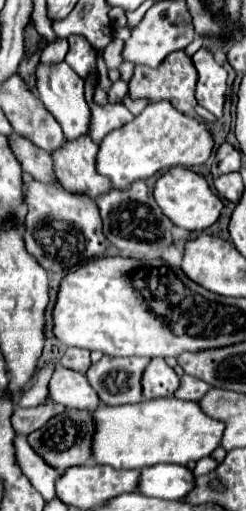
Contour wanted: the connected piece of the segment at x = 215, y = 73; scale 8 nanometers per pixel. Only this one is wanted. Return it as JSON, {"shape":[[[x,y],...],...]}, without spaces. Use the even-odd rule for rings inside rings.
{"shape":[[[202,47],[192,55],[192,63],[198,71],[196,101],[216,117],[222,117],[224,97],[226,97],[226,69],[218,65],[212,53]]]}

